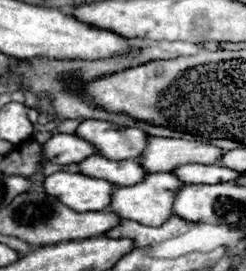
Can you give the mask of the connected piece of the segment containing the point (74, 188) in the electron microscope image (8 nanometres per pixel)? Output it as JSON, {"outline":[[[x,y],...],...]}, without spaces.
{"outline":[[[56,172],[42,182],[46,194],[58,198],[64,206],[78,212],[106,210],[110,206],[110,196],[114,186],[106,180],[88,178],[84,174]]]}

